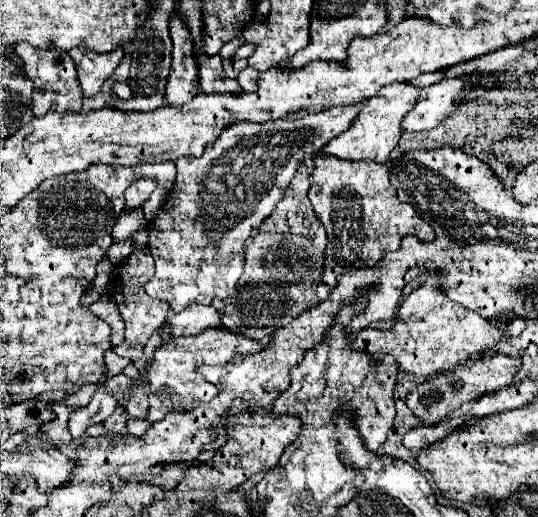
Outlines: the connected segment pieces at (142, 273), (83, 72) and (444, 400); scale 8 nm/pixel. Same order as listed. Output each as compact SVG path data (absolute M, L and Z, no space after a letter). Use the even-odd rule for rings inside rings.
M149 251L134 252L123 263L115 265L113 273L111 273L111 281L107 285L109 295L113 297L113 301L119 307L119 313L123 317L125 323L125 341L117 347L113 347L113 351L121 357L127 357L131 361L141 359L143 357L143 347L149 341L149 337L161 329L161 325L167 321L169 315L169 305L167 301L159 301L159 299L151 299L147 297L144 286L155 272L154 259ZM123 271L123 273L121 273Z
M75 47L69 51L69 55L77 65L79 81L83 85L83 97L91 97L91 95L99 93L105 79L109 79L113 75L113 71L121 63L125 51L123 51L123 47L117 47L111 53L97 55L95 51L91 51L87 47Z
M501 353L493 355L491 359L483 361L483 359L469 359L467 363L463 365L457 365L455 369L441 373L437 377L433 377L431 381L419 385L415 391L411 391L407 395L407 405L409 409L427 425L433 425L437 419L443 419L445 415L449 415L451 411L459 409L465 401L471 401L475 397L481 397L483 393L493 393L501 387L507 387L513 383L513 375L517 371L517 365L519 361L517 359L511 359L511 357L505 357Z

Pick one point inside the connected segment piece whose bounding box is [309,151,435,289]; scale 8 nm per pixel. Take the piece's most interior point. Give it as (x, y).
(363, 218)

